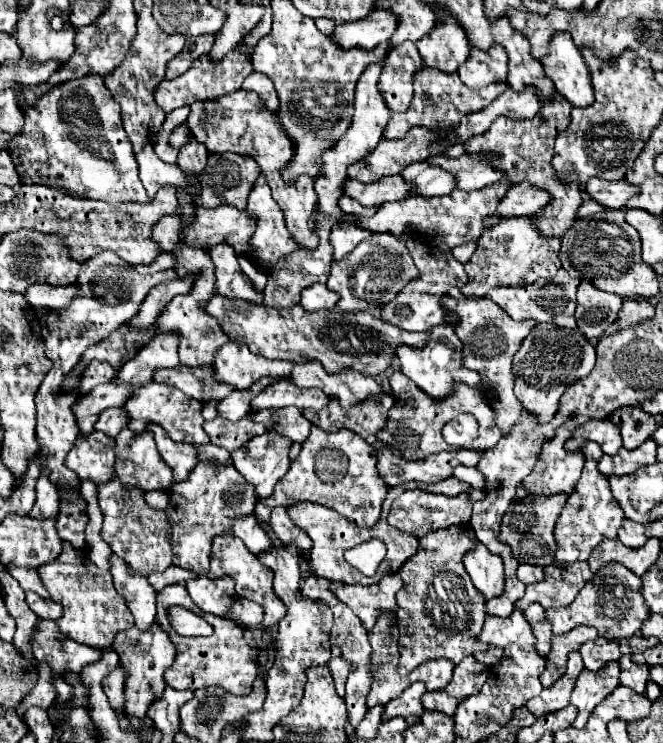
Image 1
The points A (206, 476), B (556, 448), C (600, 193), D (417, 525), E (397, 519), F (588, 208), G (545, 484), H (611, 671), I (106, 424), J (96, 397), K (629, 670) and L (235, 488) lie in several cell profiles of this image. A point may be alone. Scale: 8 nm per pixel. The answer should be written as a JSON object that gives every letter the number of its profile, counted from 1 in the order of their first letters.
{"A":1,"B":2,"C":3,"D":4,"E":4,"F":5,"G":2,"H":6,"I":7,"J":8,"K":9,"L":1}

